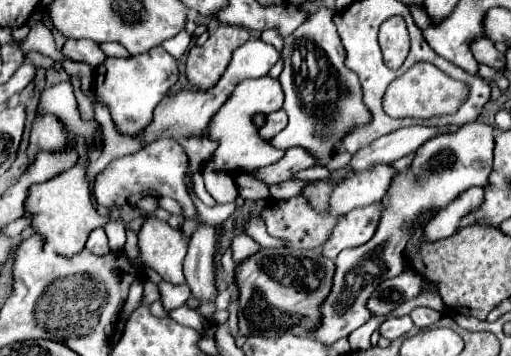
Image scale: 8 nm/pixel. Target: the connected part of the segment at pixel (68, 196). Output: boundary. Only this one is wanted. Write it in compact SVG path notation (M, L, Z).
M82 159L78 167L72 167L72 171L66 171L50 179L48 183L32 187L30 199L26 201L26 215L32 215L32 227L44 237L46 249L60 255L76 255L78 251L82 251L90 231L94 227L103 227L108 222L108 216L98 215L92 203L90 181L86 179L86 163L88 159Z

